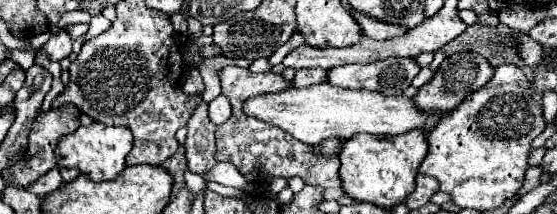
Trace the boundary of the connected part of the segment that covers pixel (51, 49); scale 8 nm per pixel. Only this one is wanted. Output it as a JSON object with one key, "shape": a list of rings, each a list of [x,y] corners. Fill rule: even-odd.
{"shape":[[[58,31],[48,39],[48,43],[34,49],[34,55],[38,55],[38,53],[48,55],[48,59],[52,59],[52,61],[62,61],[62,59],[70,57],[70,53],[72,53],[72,39],[68,37],[66,31]]]}

